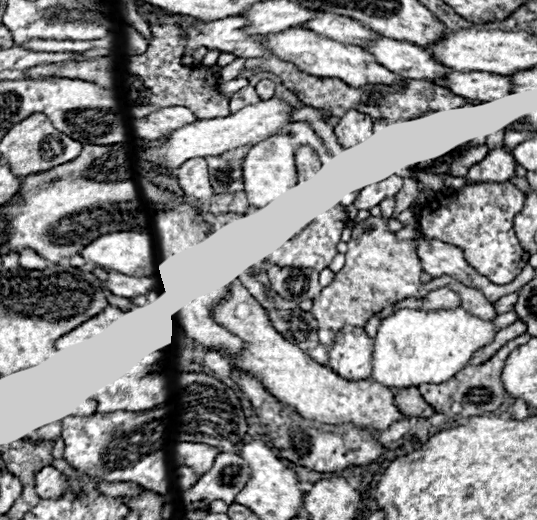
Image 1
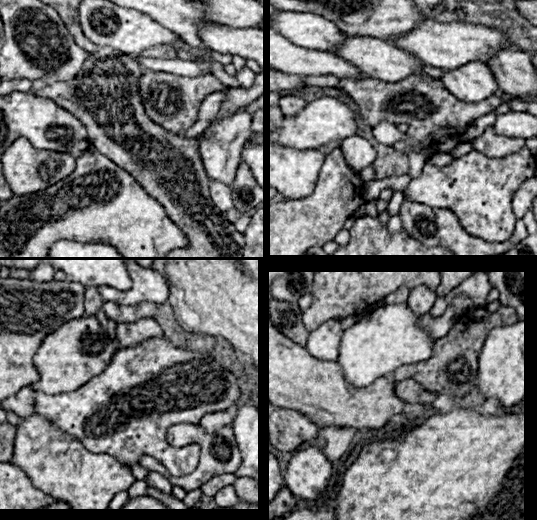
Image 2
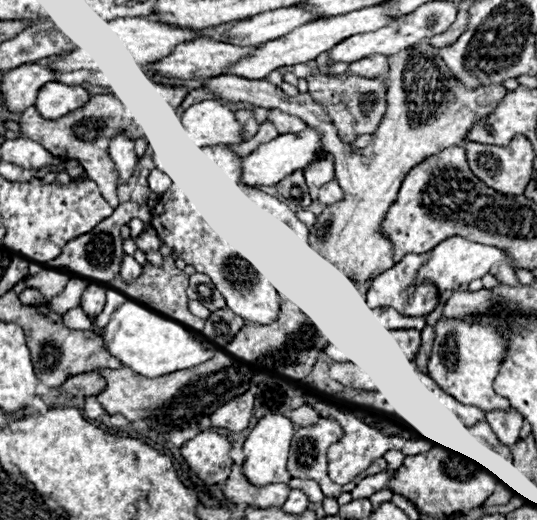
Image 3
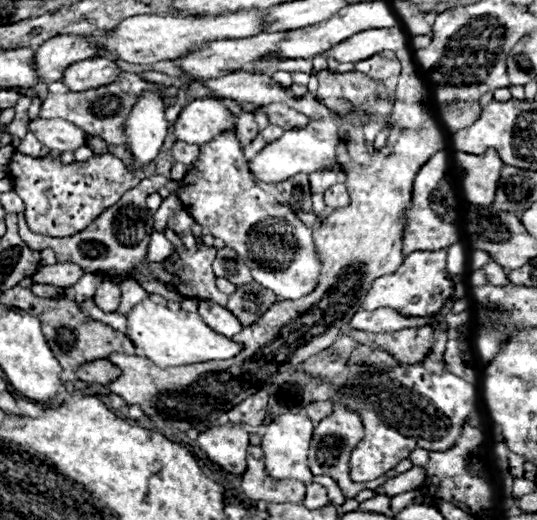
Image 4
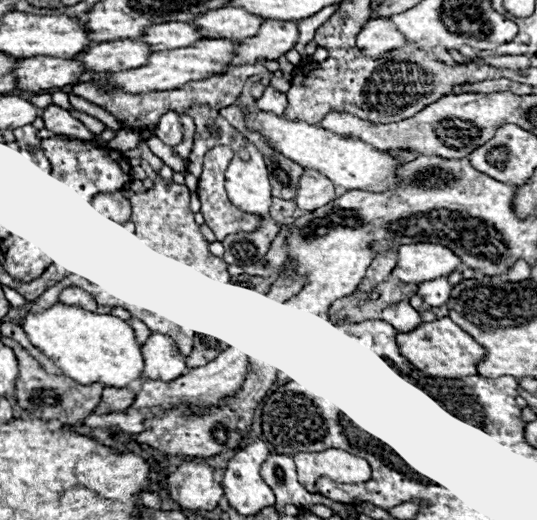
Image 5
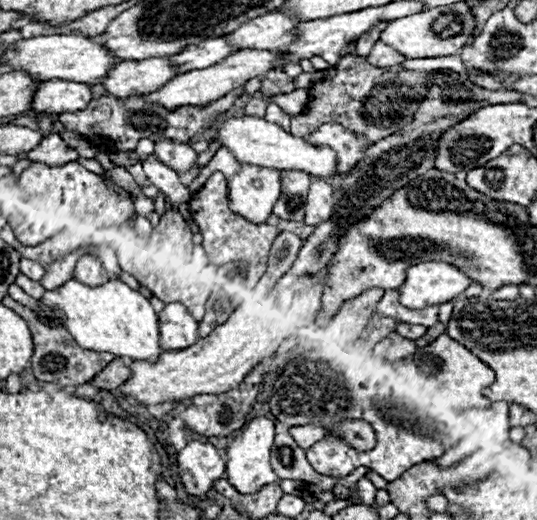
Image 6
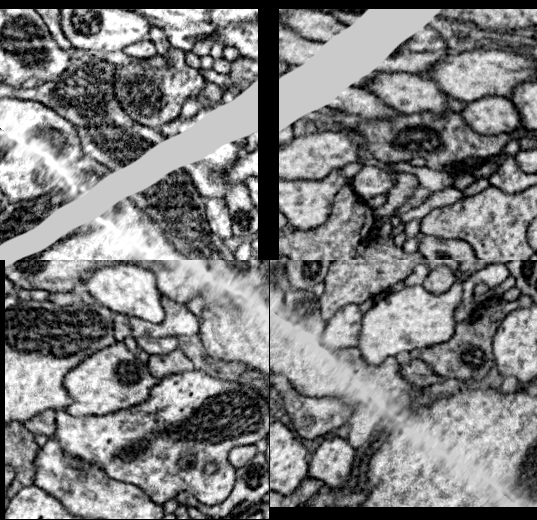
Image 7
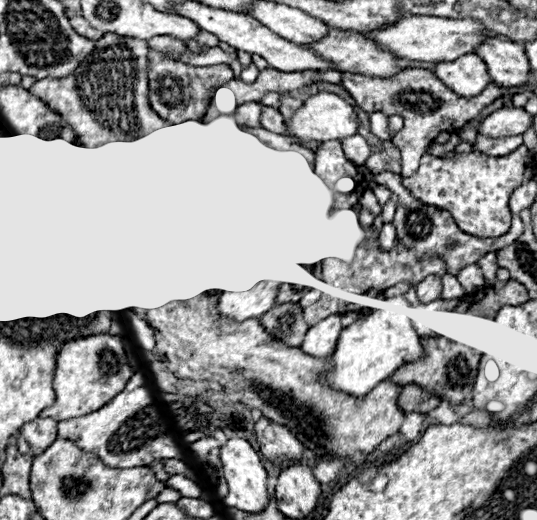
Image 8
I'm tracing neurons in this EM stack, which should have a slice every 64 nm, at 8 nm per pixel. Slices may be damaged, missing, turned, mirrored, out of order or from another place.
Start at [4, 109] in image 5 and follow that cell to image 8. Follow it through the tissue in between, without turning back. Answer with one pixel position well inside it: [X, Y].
[510, 123]

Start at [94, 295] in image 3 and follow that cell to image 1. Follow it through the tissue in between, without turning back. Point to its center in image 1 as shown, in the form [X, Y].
[446, 299]

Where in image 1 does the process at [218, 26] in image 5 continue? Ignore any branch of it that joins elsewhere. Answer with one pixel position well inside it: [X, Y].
[266, 17]

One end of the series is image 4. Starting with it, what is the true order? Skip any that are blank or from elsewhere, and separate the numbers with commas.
4, 3, 8, 2, 7, 6, 1, 5

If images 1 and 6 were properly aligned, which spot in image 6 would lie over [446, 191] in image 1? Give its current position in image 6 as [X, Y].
[102, 174]

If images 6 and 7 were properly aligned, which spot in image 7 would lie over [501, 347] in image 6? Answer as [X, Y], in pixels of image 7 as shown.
[60, 352]

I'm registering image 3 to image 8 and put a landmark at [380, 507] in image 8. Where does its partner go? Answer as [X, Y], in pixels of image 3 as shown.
[119, 477]

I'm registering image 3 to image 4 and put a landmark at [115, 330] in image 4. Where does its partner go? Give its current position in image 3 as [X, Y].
[98, 338]

